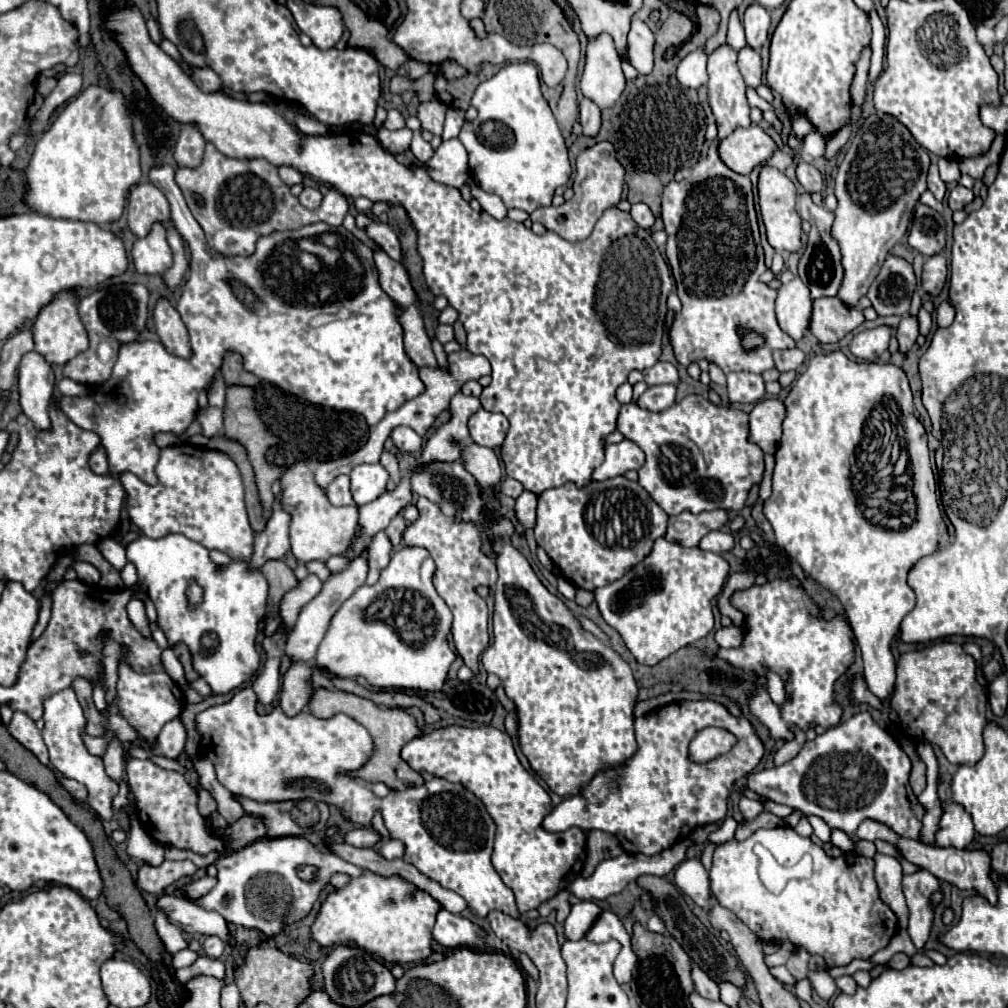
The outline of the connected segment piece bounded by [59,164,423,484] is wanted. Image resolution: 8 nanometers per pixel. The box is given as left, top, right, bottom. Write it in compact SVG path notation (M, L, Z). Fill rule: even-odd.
M165 164L165 166L155 166L155 168L149 170L149 180L165 194L165 198L167 198L167 202L169 202L169 206L171 206L171 220L173 220L173 226L179 230L179 234L187 240L187 244L189 244L189 248L191 248L191 276L189 276L189 280L187 280L187 284L185 284L185 288L183 288L183 294L181 294L179 302L177 302L177 310L179 310L179 314L181 314L181 318L183 318L183 322L185 322L185 326L187 326L187 330L189 330L191 356L189 356L189 358L179 358L179 356L167 352L163 344L155 344L155 342L149 342L149 340L135 340L135 342L123 344L121 350L119 350L119 358L117 358L117 362L115 362L115 366L113 366L113 374L111 374L111 378L107 380L107 386L111 388L111 394L113 394L107 402L99 402L99 400L101 400L101 398L99 398L99 390L101 390L99 386L93 388L87 396L63 396L61 402L59 402L61 410L65 412L65 416L67 416L73 424L77 424L79 428L85 428L85 430L91 430L91 432L97 432L97 434L99 434L101 444L103 444L105 450L107 450L109 474L111 474L111 476L119 478L119 474L131 472L131 474L135 474L139 480L143 480L145 484L155 484L155 482L157 482L155 464L157 464L157 460L159 460L159 452L161 452L161 450L159 450L157 444L153 442L153 436L155 436L157 432L183 434L183 432L187 430L187 426L196 419L199 410L197 396L199 396L201 390L205 390L205 388L211 384L213 374L215 374L215 372L221 368L221 364L223 364L225 352L239 352L239 354L245 358L245 370L251 372L251 374L255 374L257 378L261 378L261 380L265 380L265 382L269 382L269 384L275 384L275 386L283 388L285 392L291 392L291 394L295 394L295 396L301 396L301 398L305 398L305 400L309 400L309 402L313 402L313 404L327 406L327 408L335 408L335 410L351 410L351 412L363 414L369 426L379 424L387 412L397 410L403 402L407 402L407 400L411 400L411 398L415 398L415 396L419 396L419 394L423 392L423 382L421 382L421 378L419 378L419 370L415 370L415 366L411 366L411 360L407 358L407 354L405 354L405 350L403 350L403 328L399 326L399 322L397 322L397 318L395 318L395 314L397 314L395 304L387 298L387 294L385 294L385 292L381 290L381 286L379 286L379 274L377 274L377 268L375 268L375 262L373 262L373 252L371 252L371 248L367 248L363 242L359 242L359 240L357 240L349 230L345 230L343 226L327 226L327 224L321 222L321 224L309 224L309 226L305 226L305 228L291 230L291 232L281 232L281 234L279 234L279 232L273 232L273 234L269 234L269 236L261 236L259 242L257 242L257 250L255 250L251 256L223 258L223 256L219 256L219 254L215 254L215 252L207 254L203 230L201 230L201 226L195 222L195 218L191 218L191 212L187 210L187 204L183 202L183 194L181 194L181 190L179 190L179 186L175 186L173 174L175 174L175 172L173 172L173 168L171 168L169 164ZM305 252L309 252L309 254L315 256L315 272L309 274L309 272L311 272L309 266L307 266L307 270L305 270L307 282L309 282L309 284L307 284L309 294L313 292L313 294L317 294L317 296L333 296L333 298L337 298L337 300L335 300L335 306L321 306L321 308L317 308L317 306L287 306L287 304L285 304L285 306L271 306L271 294L279 296L275 290L289 290L291 284L293 284L293 280L291 280L293 256L295 256L295 258L303 258ZM233 282L239 282L239 284L247 286L255 296L233 296ZM341 310L347 310L349 316L347 316L347 318L341 318L341 316L339 316Z

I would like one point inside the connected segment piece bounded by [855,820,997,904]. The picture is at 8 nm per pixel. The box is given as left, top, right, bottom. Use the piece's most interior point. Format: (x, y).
(968, 870)

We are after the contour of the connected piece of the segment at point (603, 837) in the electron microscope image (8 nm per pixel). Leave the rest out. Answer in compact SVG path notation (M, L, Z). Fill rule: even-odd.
M593 830L587 836L587 857L583 868L583 874L591 874L591 870L595 870L595 866L601 860L607 858L615 858L619 856L623 850L619 846L619 840L613 834L601 832L601 830Z

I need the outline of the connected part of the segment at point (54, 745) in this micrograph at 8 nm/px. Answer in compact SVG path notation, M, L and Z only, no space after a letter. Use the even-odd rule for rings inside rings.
M65 688L65 690L59 690L55 694L51 694L49 698L43 700L43 708L45 708L45 714L43 714L43 720L45 720L45 726L43 726L43 740L49 748L49 760L51 760L51 766L63 774L65 778L69 780L77 780L79 784L83 784L87 788L87 804L103 818L103 820L111 820L113 818L113 806L111 806L111 800L117 796L117 790L119 786L113 784L113 780L105 774L105 768L103 768L103 760L99 756L93 756L89 754L85 742L83 742L83 732L85 732L85 726L87 726L87 718L83 714L83 708L73 692L73 688Z

